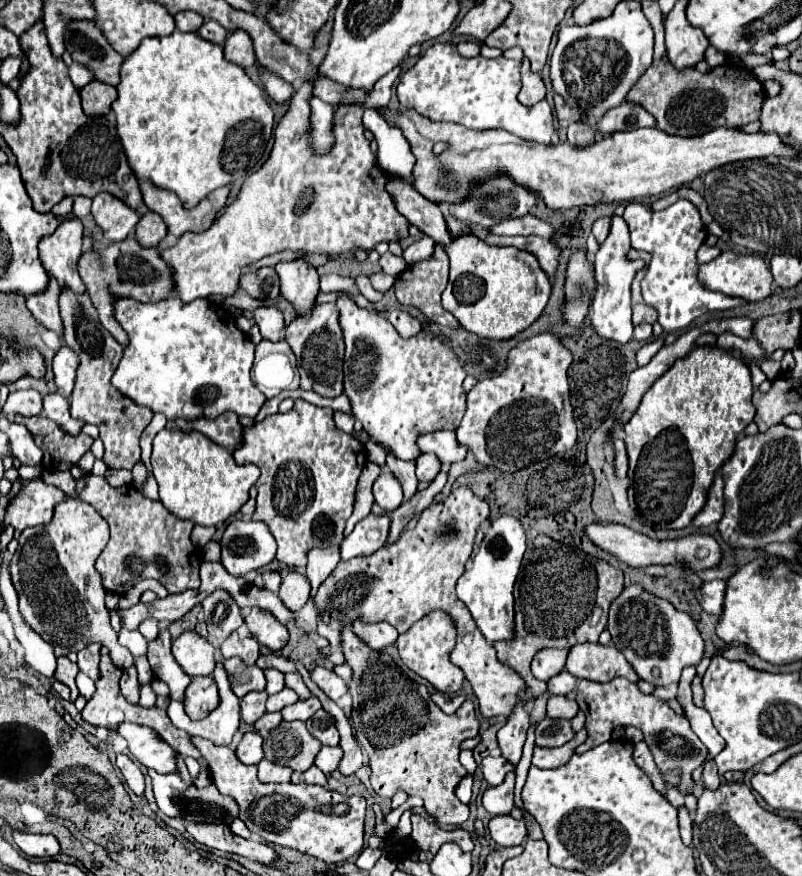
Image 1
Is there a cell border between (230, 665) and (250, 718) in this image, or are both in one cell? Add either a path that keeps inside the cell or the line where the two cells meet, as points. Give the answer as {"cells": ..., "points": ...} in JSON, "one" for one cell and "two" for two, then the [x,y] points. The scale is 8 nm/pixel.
{"cells":"two","points":[[240,699],[243,698],[243,696],[246,696],[249,692],[266,691]]}

